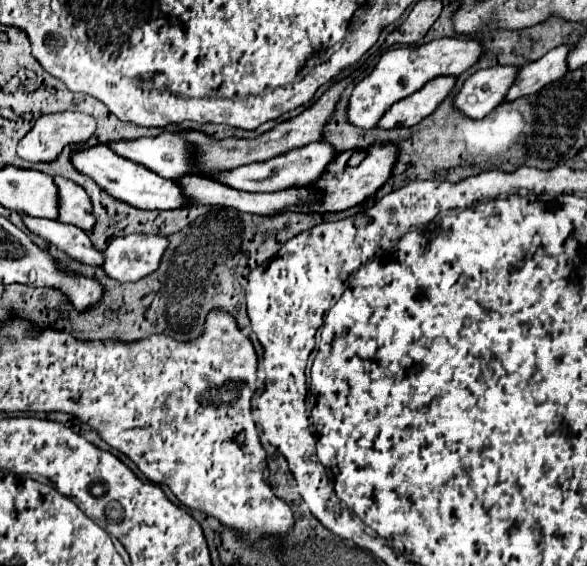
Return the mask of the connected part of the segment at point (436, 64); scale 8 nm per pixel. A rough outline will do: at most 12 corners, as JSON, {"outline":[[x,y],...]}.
{"outline":[[439,38],[389,50],[355,84],[347,120],[373,128],[395,102],[459,76],[483,48]]}

